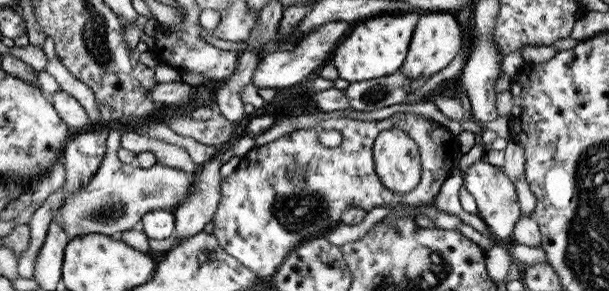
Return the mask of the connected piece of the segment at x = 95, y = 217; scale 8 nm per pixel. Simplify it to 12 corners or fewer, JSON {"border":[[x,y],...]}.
{"border":[[117,156],[53,213],[69,238],[125,232],[191,194],[193,173]]}

